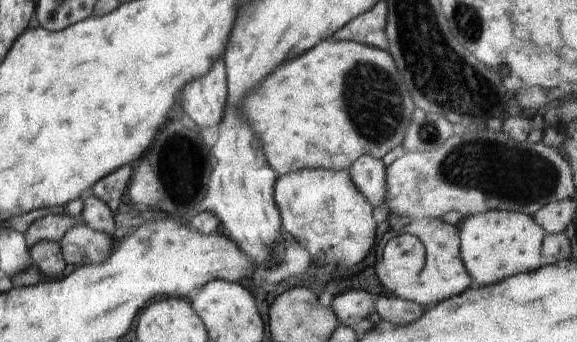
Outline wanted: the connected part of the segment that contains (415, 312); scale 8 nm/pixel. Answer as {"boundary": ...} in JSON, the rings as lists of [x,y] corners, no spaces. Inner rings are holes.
{"boundary":[[[380,296],[375,301],[375,311],[382,320],[394,324],[412,324],[424,314],[424,306],[394,296]]]}

